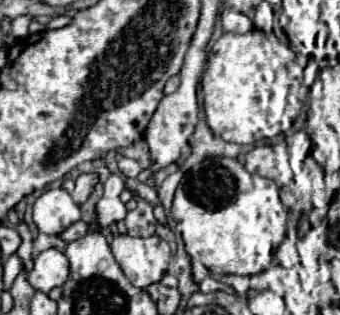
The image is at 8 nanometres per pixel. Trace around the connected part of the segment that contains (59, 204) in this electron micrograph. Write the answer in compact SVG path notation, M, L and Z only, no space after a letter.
M48 190L34 204L34 222L40 232L56 236L80 220L80 208L66 190Z

